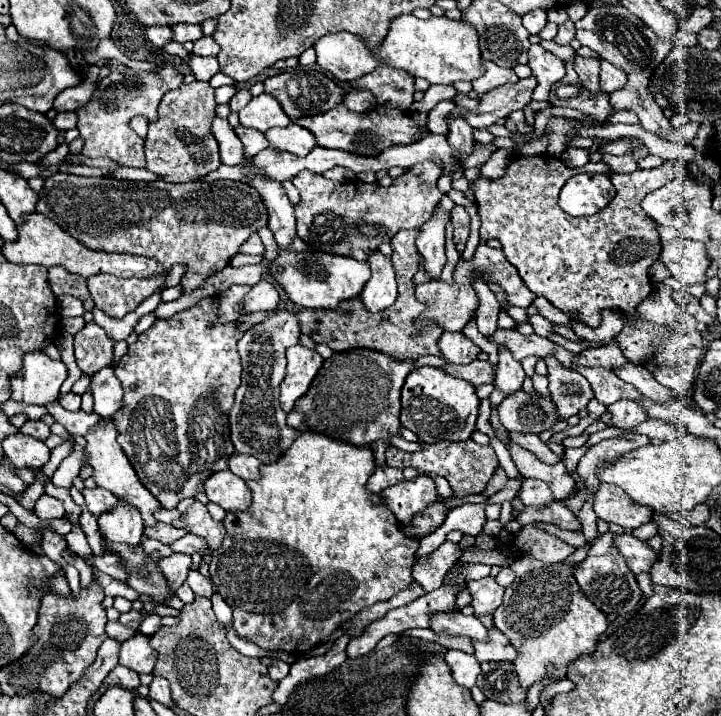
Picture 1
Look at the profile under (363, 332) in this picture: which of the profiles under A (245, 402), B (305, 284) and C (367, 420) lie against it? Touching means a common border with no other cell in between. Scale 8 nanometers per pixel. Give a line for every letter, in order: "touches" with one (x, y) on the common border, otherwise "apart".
A: touches (299, 323)
B: touches (329, 308)
C: touches (375, 351)

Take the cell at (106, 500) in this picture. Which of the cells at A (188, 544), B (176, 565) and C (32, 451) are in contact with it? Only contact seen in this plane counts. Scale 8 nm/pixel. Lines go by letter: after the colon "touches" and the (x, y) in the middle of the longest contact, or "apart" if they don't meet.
A: apart
B: apart
C: apart

